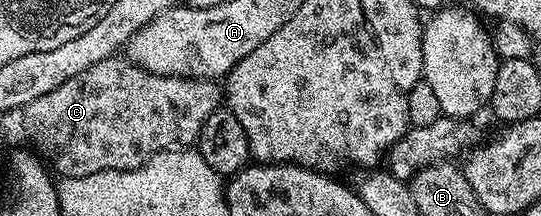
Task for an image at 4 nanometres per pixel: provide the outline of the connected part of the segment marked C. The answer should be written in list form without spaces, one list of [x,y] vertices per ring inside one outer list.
[[[113,57],[106,61],[98,61],[98,65],[90,65],[90,69],[86,69],[82,73],[70,77],[70,81],[58,85],[58,89],[50,89],[50,93],[42,93],[42,97],[38,97],[24,106],[22,108],[24,113],[24,134],[27,142],[29,144],[32,142],[33,145],[31,144],[31,146],[46,160],[47,166],[57,176],[65,179],[90,177],[90,173],[102,173],[103,171],[133,171],[141,167],[147,159],[154,157],[158,153],[162,153],[163,151],[183,151],[191,148],[199,140],[200,134],[202,133],[202,125],[206,125],[206,117],[210,117],[210,113],[218,110],[222,103],[221,88],[215,86],[217,84],[211,79],[158,76],[148,72],[144,68],[140,68],[127,57]]]

